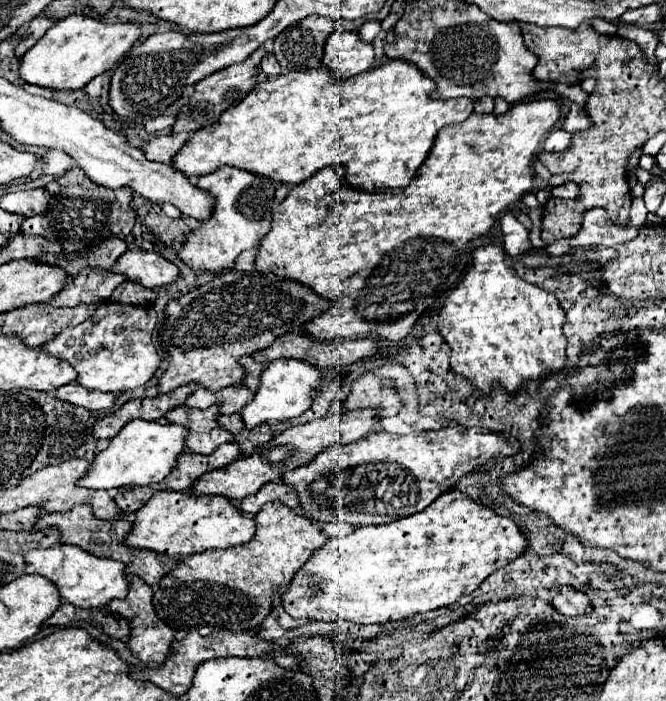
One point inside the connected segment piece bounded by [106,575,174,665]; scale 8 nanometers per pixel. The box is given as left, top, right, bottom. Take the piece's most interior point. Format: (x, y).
(149, 639)

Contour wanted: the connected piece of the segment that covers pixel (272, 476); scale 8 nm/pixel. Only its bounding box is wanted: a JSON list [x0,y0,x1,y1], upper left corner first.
[190,409,378,501]

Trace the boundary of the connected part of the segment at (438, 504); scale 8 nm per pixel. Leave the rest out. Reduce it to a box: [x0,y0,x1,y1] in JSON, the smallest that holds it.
[282,491,526,623]

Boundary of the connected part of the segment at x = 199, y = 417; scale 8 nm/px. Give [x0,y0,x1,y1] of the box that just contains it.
[166,405,232,453]

